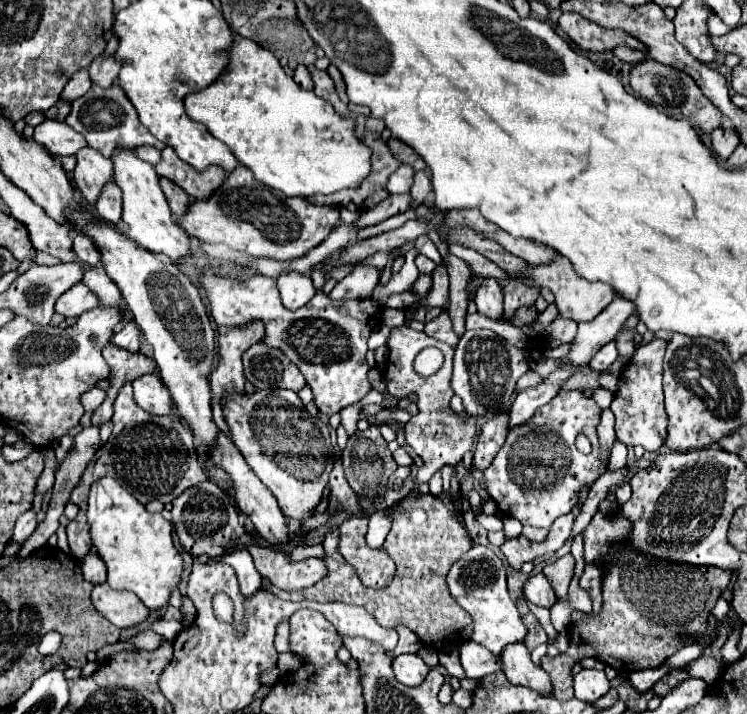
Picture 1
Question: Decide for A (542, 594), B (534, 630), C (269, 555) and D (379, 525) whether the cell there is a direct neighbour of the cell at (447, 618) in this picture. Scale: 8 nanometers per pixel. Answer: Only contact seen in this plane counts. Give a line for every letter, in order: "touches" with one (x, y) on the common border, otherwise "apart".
A: apart
B: apart
C: touches (306, 587)
D: touches (389, 528)

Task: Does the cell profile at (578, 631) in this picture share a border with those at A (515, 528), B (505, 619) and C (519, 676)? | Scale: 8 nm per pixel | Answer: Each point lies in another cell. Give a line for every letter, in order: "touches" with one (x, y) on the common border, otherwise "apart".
A: apart
B: apart
C: touches (548, 676)

